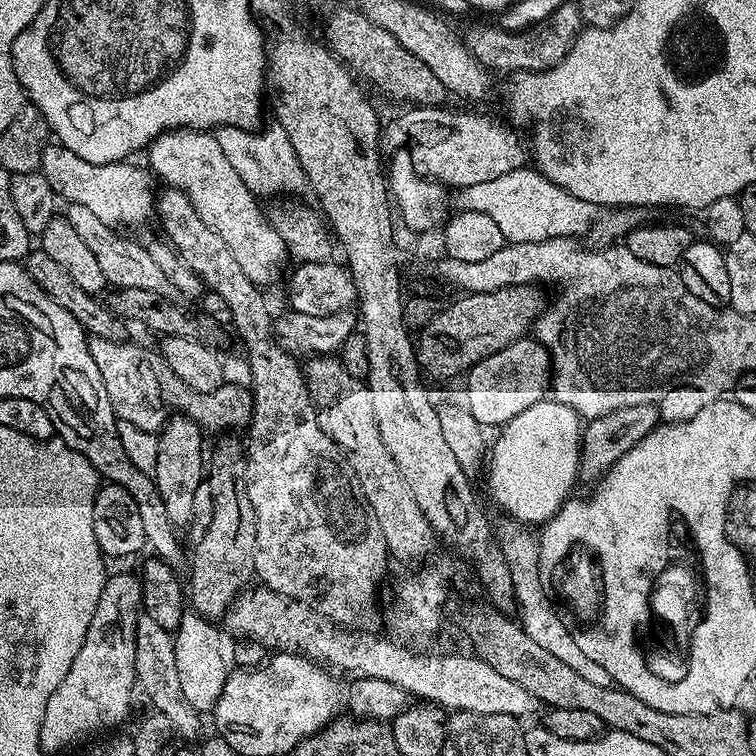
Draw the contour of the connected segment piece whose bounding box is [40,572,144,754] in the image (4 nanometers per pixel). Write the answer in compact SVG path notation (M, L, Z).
M116 572L104 581L102 598L98 598L98 606L94 606L94 618L90 618L90 630L86 630L86 638L82 638L82 650L74 657L70 670L54 694L50 694L50 702L46 702L46 714L42 714L40 723L40 749L46 754L60 752L67 744L88 736L91 732L100 732L103 728L112 728L120 724L128 716L132 708L132 687L137 687L136 678L136 624L142 615L144 590L139 575L132 572Z

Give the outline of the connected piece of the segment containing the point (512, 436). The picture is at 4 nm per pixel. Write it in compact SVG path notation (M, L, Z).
M545 398L522 410L522 414L499 429L496 443L491 446L486 460L486 473L488 472L488 488L492 491L493 498L505 508L503 511L509 517L529 525L539 525L551 520L559 512L561 504L569 499L571 492L568 491L576 480L576 467L582 464L582 420L580 424L576 416L579 416L577 409L558 403L555 398Z

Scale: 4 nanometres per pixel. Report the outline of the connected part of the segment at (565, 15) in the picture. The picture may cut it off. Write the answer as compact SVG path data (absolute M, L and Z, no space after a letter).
M567 2L558 6L550 16L534 26L517 33L508 32L499 26L476 26L467 33L464 32L462 39L469 51L487 69L497 72L540 72L552 68L561 61L569 52L578 33L581 31L580 16L582 12L575 3Z

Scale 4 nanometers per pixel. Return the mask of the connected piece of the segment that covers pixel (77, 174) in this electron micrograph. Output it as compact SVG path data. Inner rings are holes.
M51 142L44 148L40 156L38 170L50 182L53 193L64 199L65 205L77 204L86 206L102 218L102 222L113 226L120 224L144 224L154 216L154 194L152 196L152 180L154 176L147 167L139 168L136 162L119 164L95 164L86 162L86 158L78 158L74 150L64 147L59 142Z

